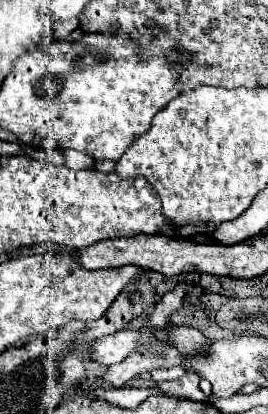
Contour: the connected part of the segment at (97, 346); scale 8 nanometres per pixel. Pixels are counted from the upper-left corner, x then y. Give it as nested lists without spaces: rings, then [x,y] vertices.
[[[121,330],[111,336],[103,336],[103,340],[95,340],[91,344],[89,358],[103,366],[111,366],[131,354],[131,348],[135,348],[135,330]]]

